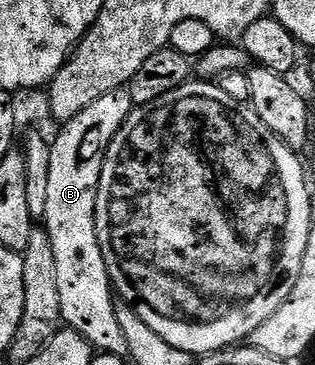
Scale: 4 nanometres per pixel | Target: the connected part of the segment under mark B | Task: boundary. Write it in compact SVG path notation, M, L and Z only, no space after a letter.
M128 89L107 92L107 96L99 96L91 108L83 108L79 116L64 123L58 129L61 131L57 139L54 137L51 142L51 172L47 183L47 212L43 229L49 235L51 248L55 248L61 320L94 348L109 348L112 342L121 344L125 340L123 328L119 328L118 303L113 302L115 291L99 248L95 208L109 145L134 108Z

